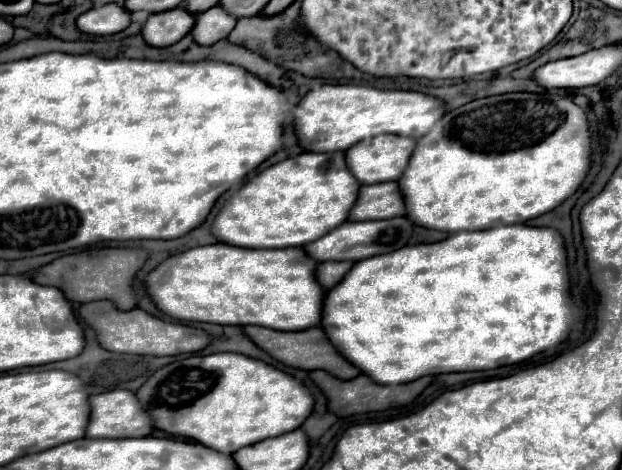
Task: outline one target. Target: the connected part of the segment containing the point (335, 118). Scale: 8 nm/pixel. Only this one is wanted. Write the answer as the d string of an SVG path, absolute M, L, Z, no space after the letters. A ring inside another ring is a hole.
M324 84L322 88L308 92L294 108L296 132L302 148L308 152L346 152L356 142L380 134L402 134L420 138L444 114L446 104L436 96L412 90L380 90L360 84Z

